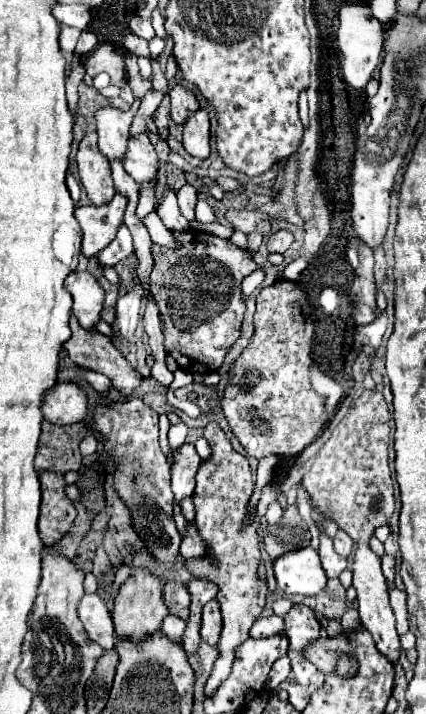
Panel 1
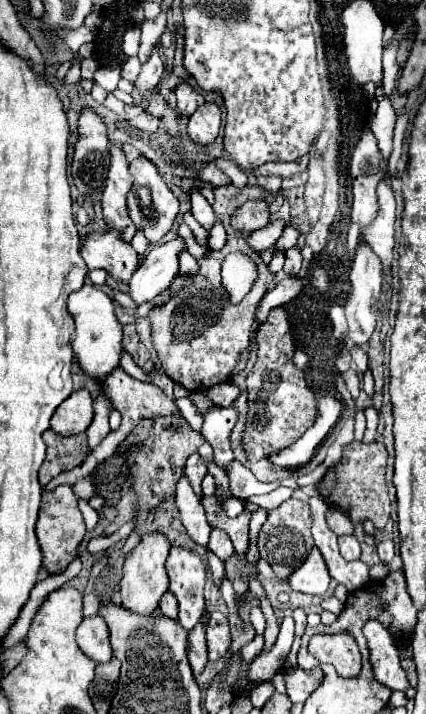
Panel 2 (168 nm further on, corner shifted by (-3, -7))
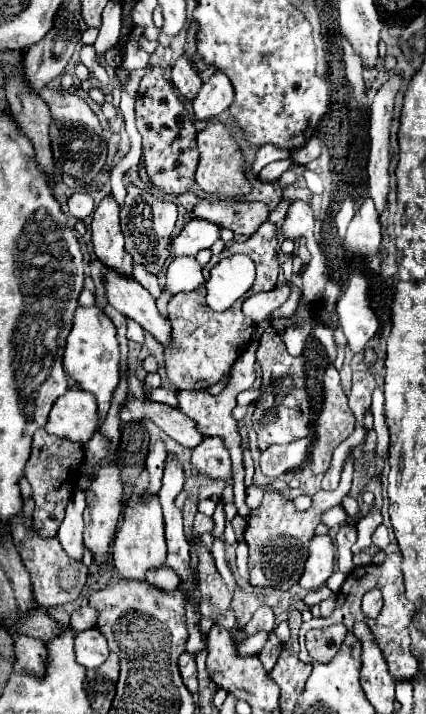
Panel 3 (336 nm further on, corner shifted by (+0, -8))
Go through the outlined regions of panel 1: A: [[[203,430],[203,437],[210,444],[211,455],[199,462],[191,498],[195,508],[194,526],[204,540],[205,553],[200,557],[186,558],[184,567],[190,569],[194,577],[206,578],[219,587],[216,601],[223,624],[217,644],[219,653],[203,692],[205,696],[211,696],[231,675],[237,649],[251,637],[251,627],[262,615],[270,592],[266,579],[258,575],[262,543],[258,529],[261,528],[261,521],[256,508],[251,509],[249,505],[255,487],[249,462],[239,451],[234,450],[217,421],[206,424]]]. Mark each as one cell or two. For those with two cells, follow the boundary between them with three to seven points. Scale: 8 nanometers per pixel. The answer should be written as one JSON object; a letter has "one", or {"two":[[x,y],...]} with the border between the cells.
{"A":"one"}

